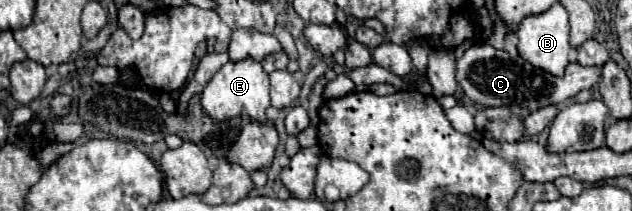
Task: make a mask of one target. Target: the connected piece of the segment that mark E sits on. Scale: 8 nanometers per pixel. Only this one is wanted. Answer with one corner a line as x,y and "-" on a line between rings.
251,58
243,62
227,62
201,92
201,108
217,122
227,122
229,118
251,118
255,122
269,122
265,110
269,108
269,76
263,72
261,62

